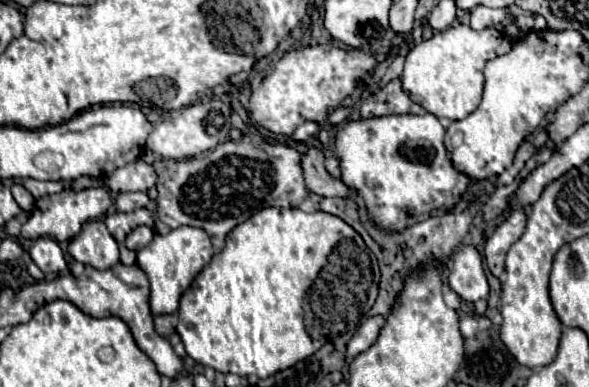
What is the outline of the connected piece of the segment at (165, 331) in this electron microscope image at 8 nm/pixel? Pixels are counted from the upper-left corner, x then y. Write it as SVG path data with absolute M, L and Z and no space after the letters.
M170 313L170 315L158 315L154 317L154 325L156 325L156 331L160 337L168 339L174 329L176 329L176 323L178 323L178 313Z

